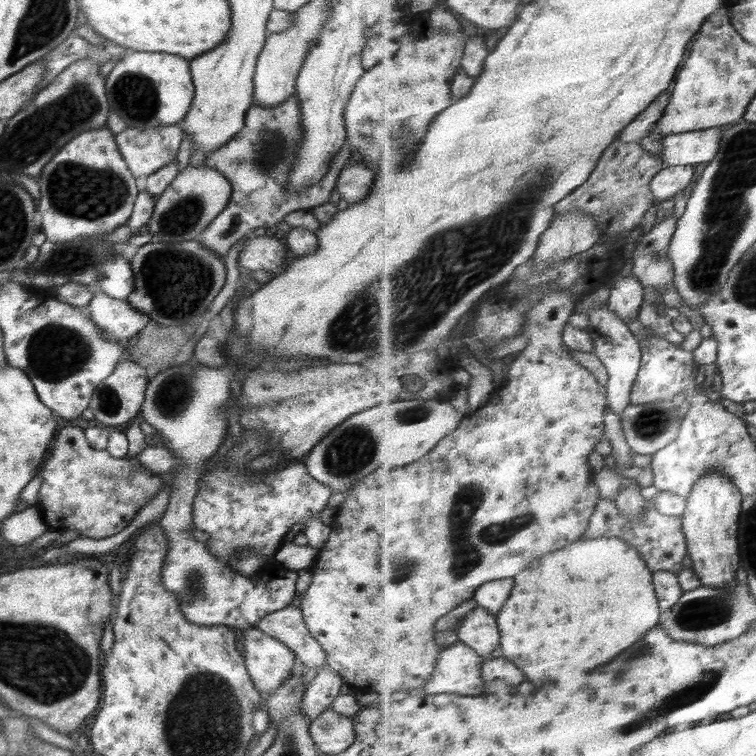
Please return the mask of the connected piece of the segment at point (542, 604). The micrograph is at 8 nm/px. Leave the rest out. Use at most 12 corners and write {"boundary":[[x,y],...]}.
{"boundary":[[582,540],[515,577],[503,657],[590,714],[663,618],[640,549]]}

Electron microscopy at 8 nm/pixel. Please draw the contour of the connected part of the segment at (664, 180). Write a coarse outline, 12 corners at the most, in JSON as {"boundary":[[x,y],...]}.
{"boundary":[[667,166],[656,176],[656,203],[677,198],[696,166]]}

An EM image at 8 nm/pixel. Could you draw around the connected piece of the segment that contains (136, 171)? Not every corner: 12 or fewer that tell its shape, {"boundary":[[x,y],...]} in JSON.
{"boundary":[[180,124],[114,135],[134,178],[177,162]]}

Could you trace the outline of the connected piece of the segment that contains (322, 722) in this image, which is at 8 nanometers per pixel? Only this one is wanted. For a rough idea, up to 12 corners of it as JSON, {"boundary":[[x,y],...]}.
{"boundary":[[331,707],[311,720],[321,753],[343,753],[356,740],[351,718]]}

